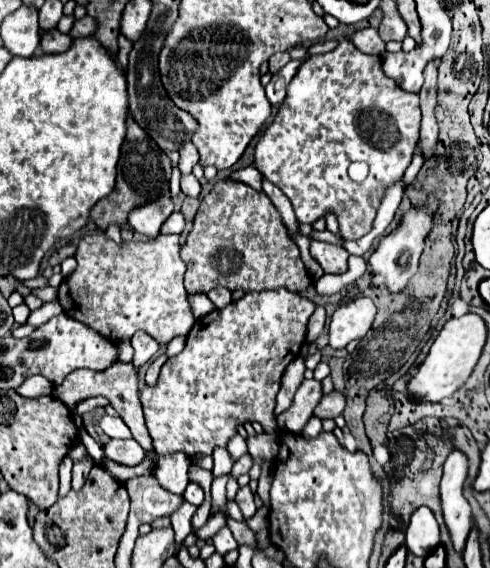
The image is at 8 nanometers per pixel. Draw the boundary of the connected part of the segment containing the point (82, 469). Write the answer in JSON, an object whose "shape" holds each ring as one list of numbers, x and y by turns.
{"shape":[[90,458,74,464,74,470,72,470,72,490,80,490,84,486,86,476,88,476,88,472,90,472,92,466,94,466,94,462]]}

